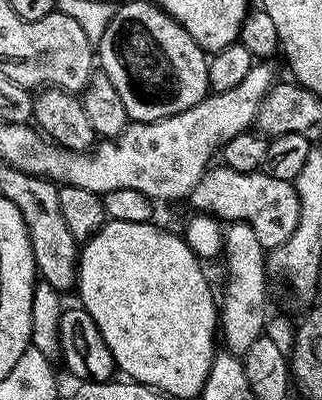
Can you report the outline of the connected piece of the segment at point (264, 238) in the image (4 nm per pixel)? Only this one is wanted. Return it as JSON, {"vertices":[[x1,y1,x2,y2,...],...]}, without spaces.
{"vertices":[[223,165,209,166,192,189,191,203,193,212,210,215,220,221,248,223,266,249,280,247,298,225,300,202,295,182,278,181,278,177,270,177,263,169,238,173,238,169]]}

